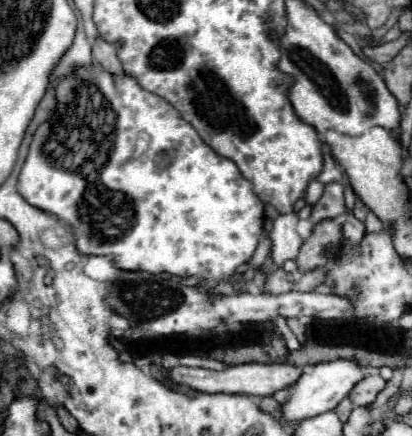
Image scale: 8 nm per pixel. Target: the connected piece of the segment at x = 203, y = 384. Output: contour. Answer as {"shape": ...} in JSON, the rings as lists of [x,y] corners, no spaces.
{"shape":[[[245,363],[245,365],[235,365],[227,367],[223,371],[209,371],[209,369],[199,369],[199,367],[175,367],[169,371],[171,381],[179,385],[187,385],[195,391],[203,393],[245,393],[245,395],[273,395],[279,389],[293,387],[293,381],[301,377],[303,369],[291,363],[275,363],[275,365],[265,365],[265,363]]]}

